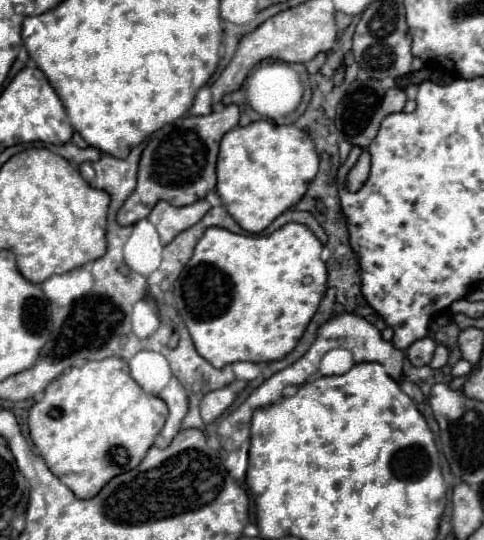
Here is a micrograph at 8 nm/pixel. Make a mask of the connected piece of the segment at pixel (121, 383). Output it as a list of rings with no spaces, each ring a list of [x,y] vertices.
[[[122,358],[90,360],[68,374],[58,376],[44,390],[44,398],[30,408],[28,428],[36,450],[42,454],[46,466],[58,476],[78,498],[96,496],[114,476],[134,470],[146,452],[152,448],[156,434],[168,418],[168,406],[162,398],[146,394],[130,376],[128,364]]]

